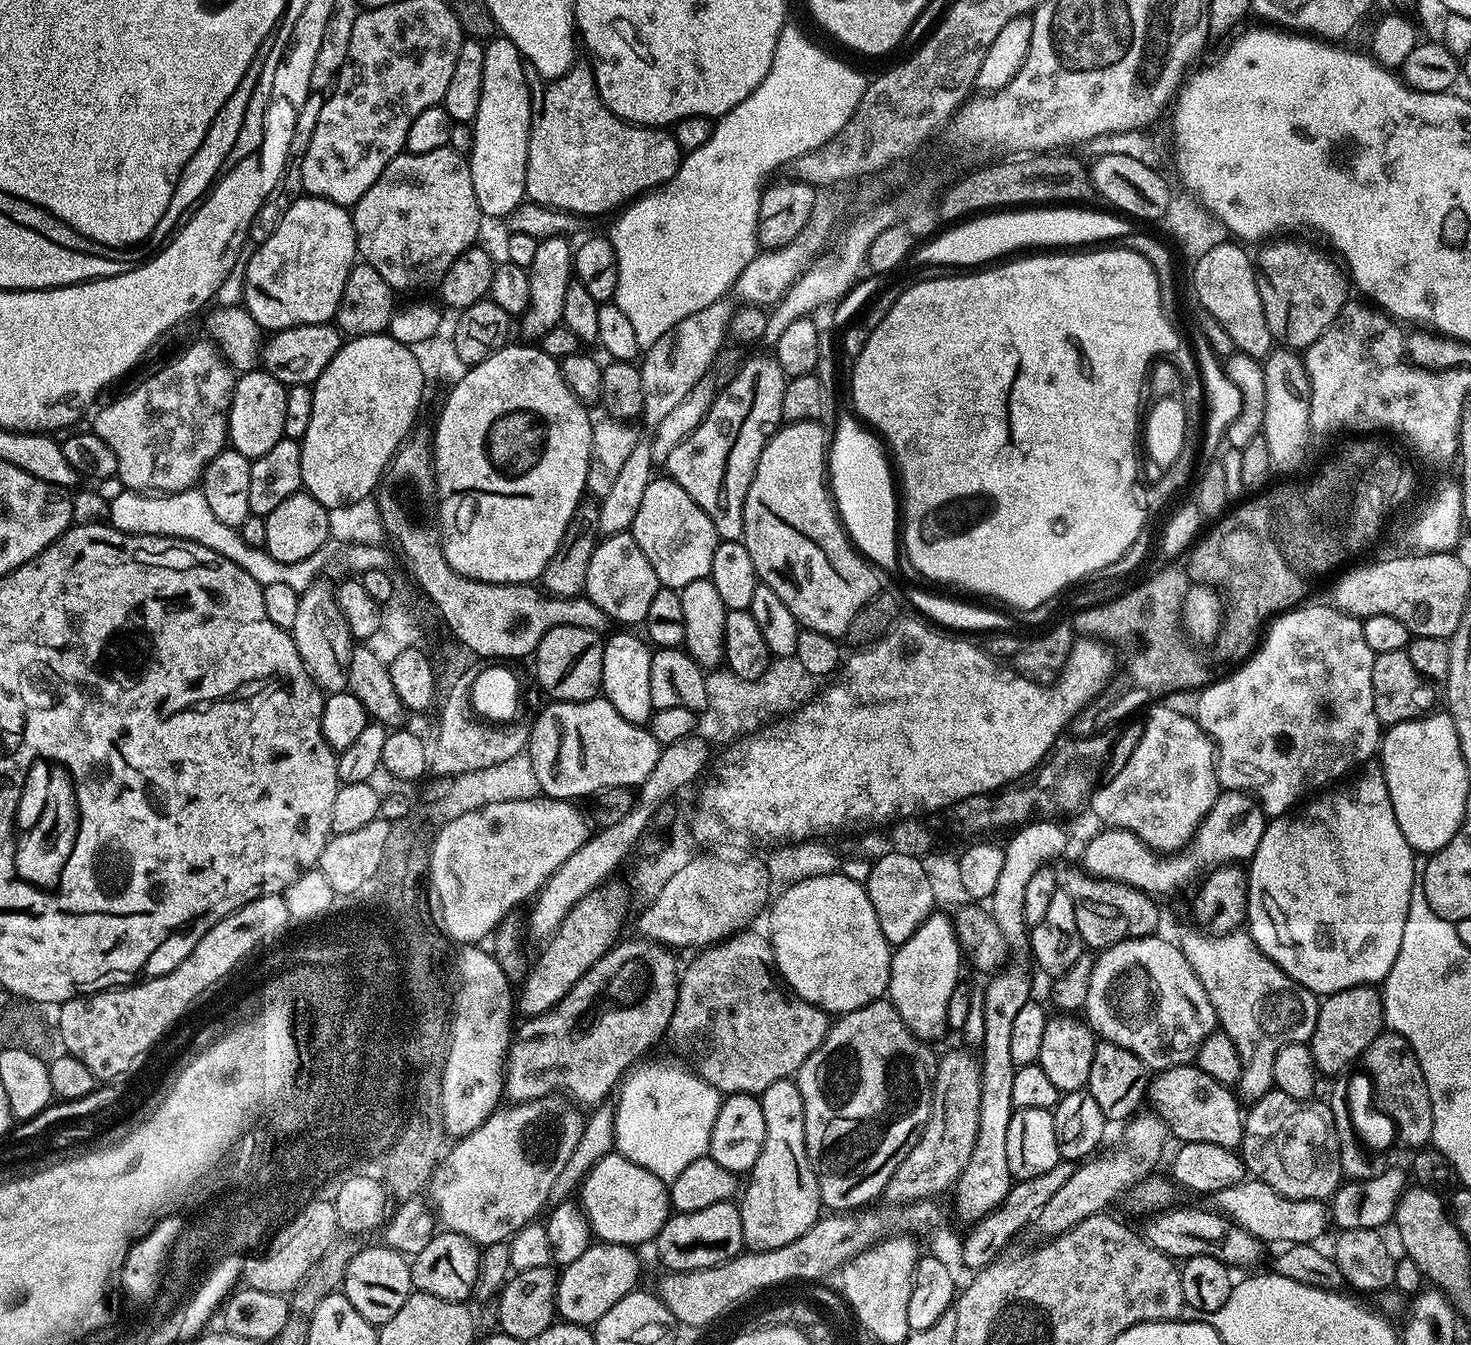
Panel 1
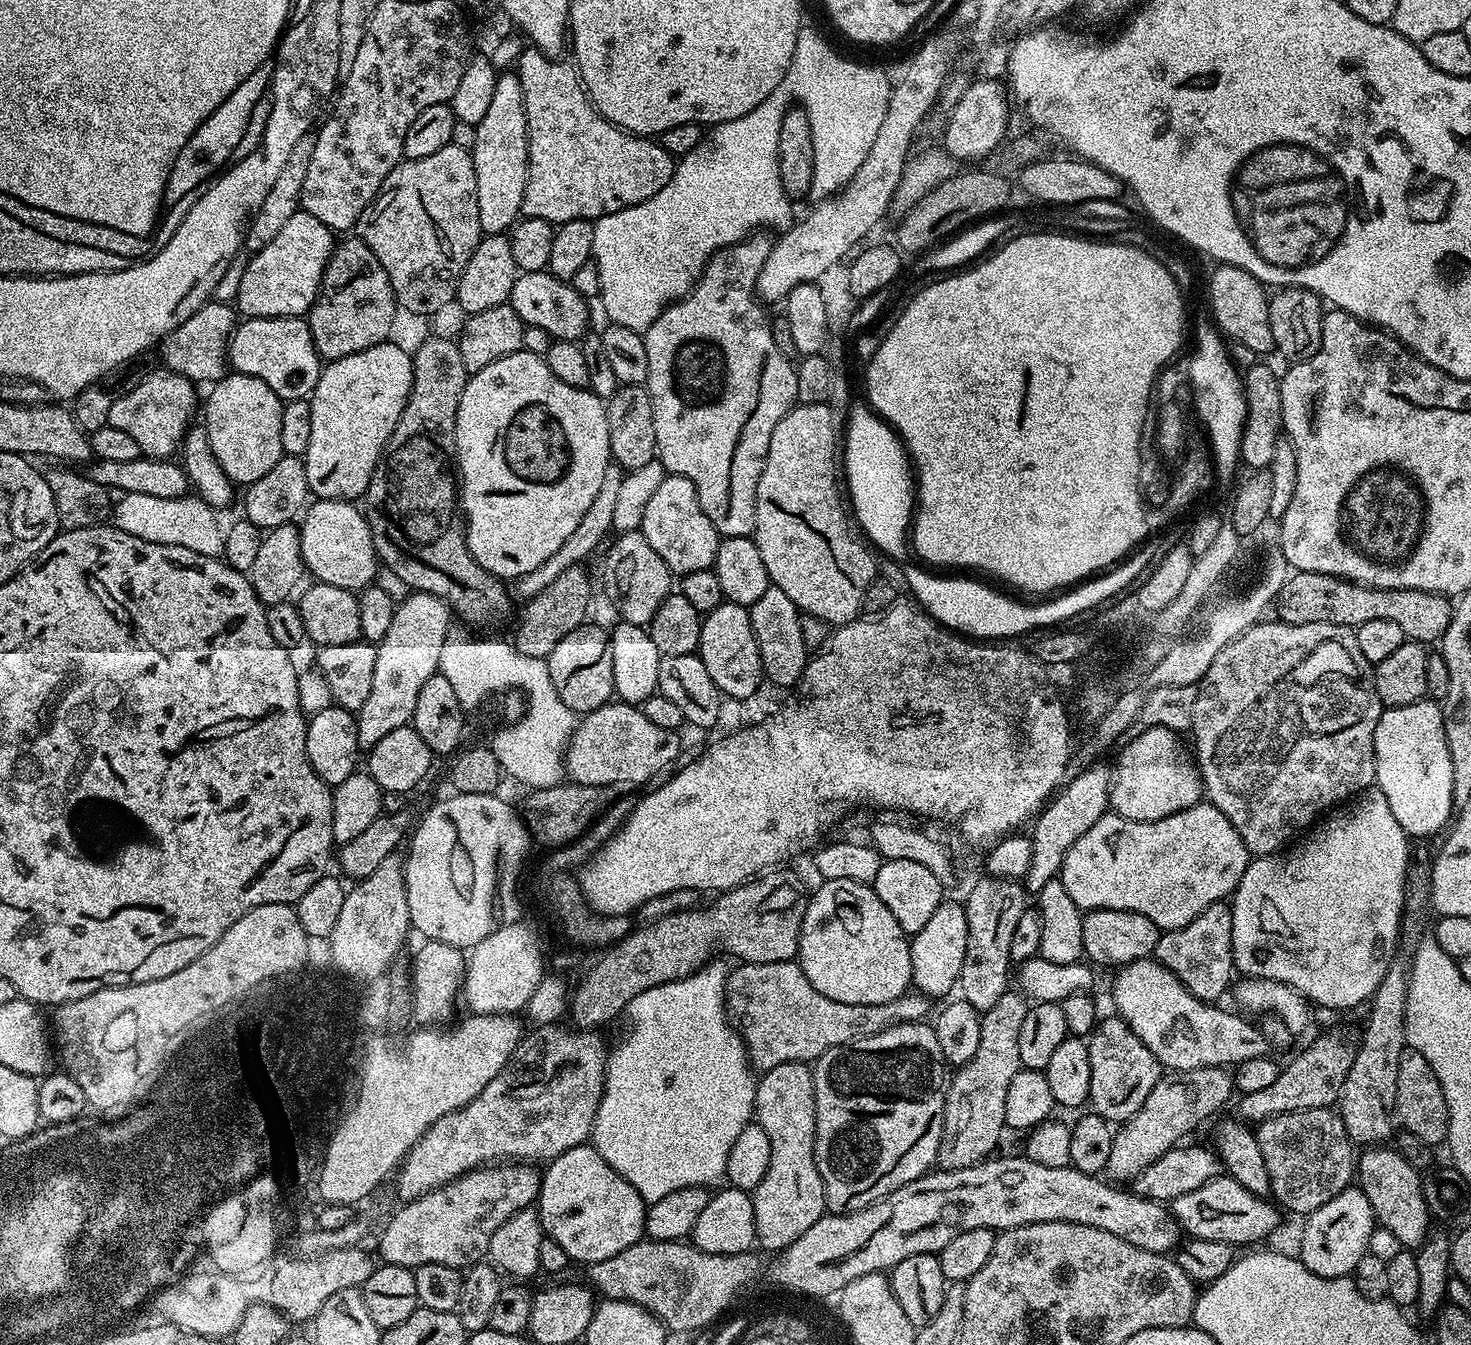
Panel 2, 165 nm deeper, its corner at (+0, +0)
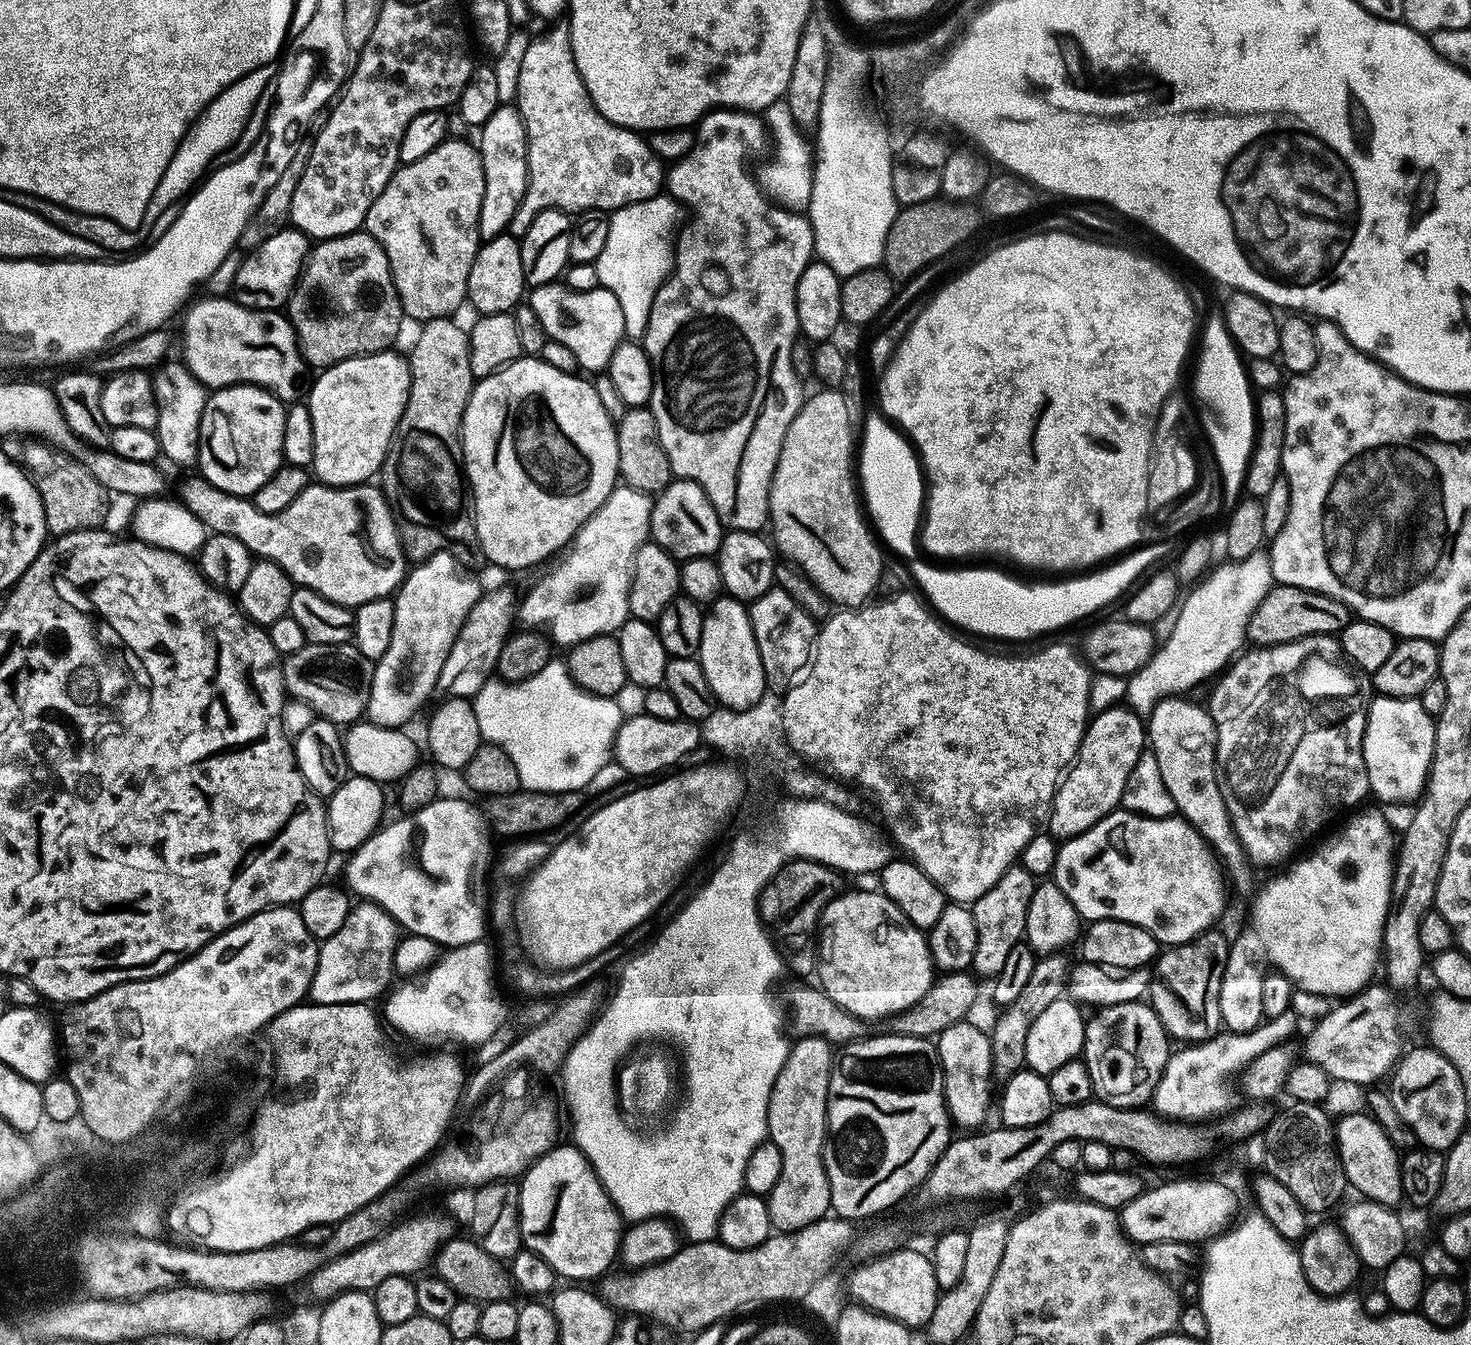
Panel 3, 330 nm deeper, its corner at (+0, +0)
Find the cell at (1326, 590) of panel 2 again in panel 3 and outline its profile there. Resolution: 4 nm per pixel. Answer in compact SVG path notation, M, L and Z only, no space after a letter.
M1276 584L1262 598L1257 609L1250 614L1247 639L1253 645L1273 648L1275 644L1289 644L1307 636L1332 636L1340 633L1349 623L1350 613L1348 609L1326 594L1285 584Z

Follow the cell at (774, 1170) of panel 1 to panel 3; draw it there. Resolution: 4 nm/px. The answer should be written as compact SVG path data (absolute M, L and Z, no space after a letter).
M804 1034L801 1040L791 1045L788 1058L774 1084L768 1107L768 1134L770 1143L778 1146L782 1154L782 1178L778 1186L769 1192L766 1199L770 1220L777 1233L797 1232L810 1222L818 1222L829 1215L832 1207L828 1172L824 1168L824 1142L828 1135L828 1087L834 1067L833 1045L820 1034Z

